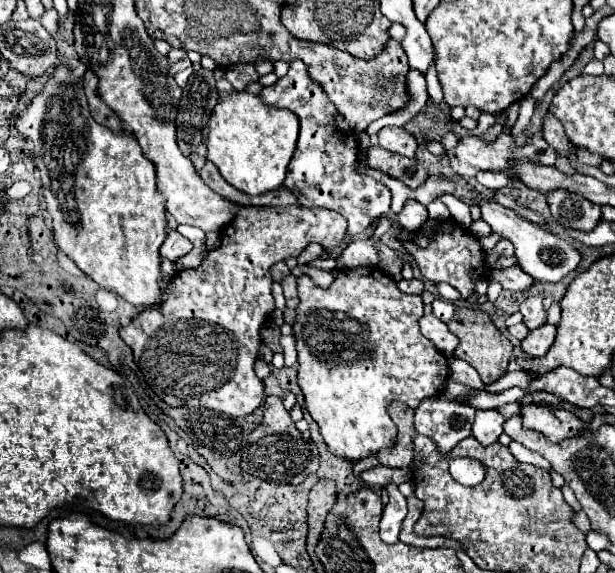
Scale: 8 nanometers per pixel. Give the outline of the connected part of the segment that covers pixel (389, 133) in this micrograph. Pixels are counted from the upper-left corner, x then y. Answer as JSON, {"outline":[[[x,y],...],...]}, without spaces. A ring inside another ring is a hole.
{"outline":[[[383,127],[379,131],[379,145],[391,153],[399,153],[403,157],[415,157],[417,137],[403,127]]]}

